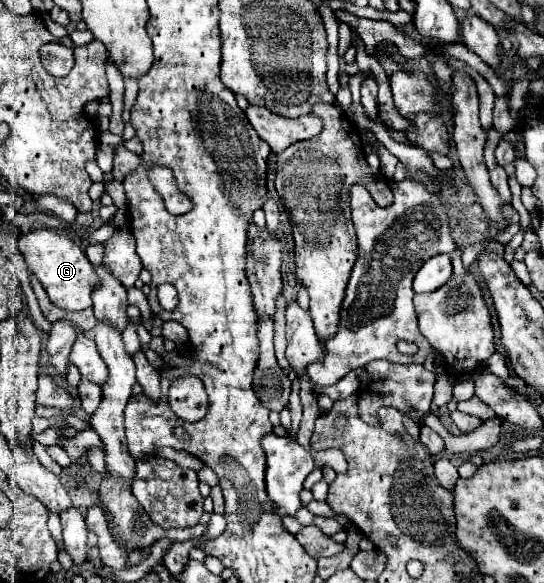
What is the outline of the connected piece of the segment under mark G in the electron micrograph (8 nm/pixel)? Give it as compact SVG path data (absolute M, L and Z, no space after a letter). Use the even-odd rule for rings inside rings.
M40 227L32 229L26 235L20 235L18 247L26 259L28 269L38 277L38 281L42 283L50 301L56 307L68 311L82 311L92 305L90 293L92 293L92 283L96 283L96 275L92 275L92 263L88 261L86 253L74 239L70 239L64 233Z

